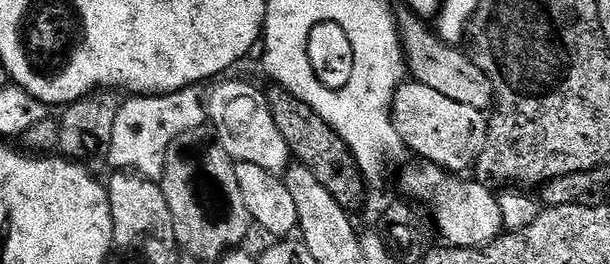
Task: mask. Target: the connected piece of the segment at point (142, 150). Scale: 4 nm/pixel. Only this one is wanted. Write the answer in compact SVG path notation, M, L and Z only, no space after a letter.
M199 86L168 94L134 95L121 104L114 123L107 164L118 171L134 172L150 181L159 182L165 169L166 151L178 136L205 126L207 111Z

